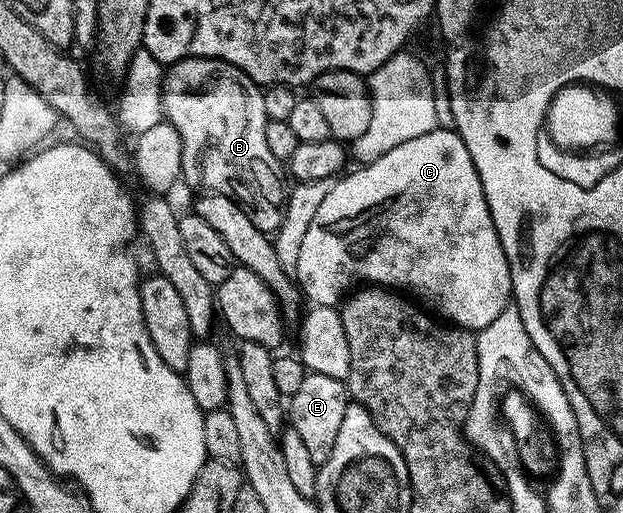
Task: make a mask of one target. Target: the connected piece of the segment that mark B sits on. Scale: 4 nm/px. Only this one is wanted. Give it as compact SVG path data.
M186 57L177 61L175 64L168 66L164 77L162 78L162 94L161 94L161 112L164 120L168 121L171 127L175 127L175 131L179 131L179 139L183 143L183 163L181 164L181 175L184 184L198 185L198 190L208 191L210 193L222 193L227 195L233 201L245 206L249 210L249 218L251 223L255 223L255 227L259 227L259 231L273 235L276 234L277 228L283 223L285 218L285 202L287 200L287 185L281 182L281 177L277 174L278 162L275 155L271 155L270 149L267 147L267 131L265 130L265 122L267 120L263 111L263 95L262 88L241 69L235 68L234 65L227 64L226 61L215 60L210 57Z

